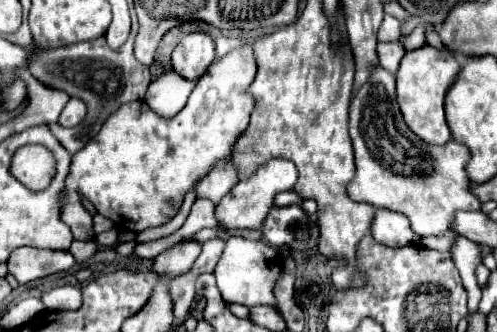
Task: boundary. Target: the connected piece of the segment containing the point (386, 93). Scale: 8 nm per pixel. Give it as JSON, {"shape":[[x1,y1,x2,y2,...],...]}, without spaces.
{"shape":[[375,68,371,80,357,92,349,108,349,130,355,148,355,164,357,174,347,186,347,194,355,202,367,202,375,208,387,208,393,212,401,212,411,220,411,228,419,236,441,236,453,224,457,210,481,210,481,200,471,192,471,180,465,172,467,160,471,152,461,142,447,142,443,146,433,146,415,136,397,106,395,96,395,74,389,74,383,68]]}

